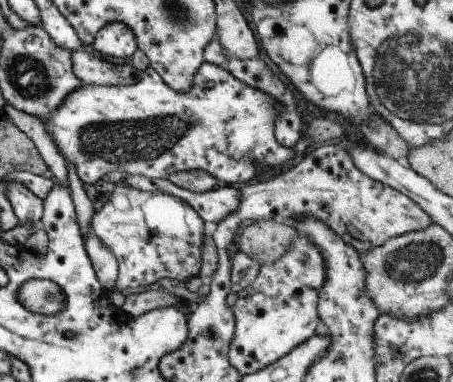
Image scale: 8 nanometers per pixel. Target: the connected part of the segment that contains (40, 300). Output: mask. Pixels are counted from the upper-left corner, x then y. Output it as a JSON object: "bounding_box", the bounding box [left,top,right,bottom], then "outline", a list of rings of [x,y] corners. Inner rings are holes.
{"bounding_box":[17,279,67,316],"outline":[[[35,279],[25,281],[17,291],[17,300],[28,311],[55,316],[65,308],[67,295],[55,281]]]}

